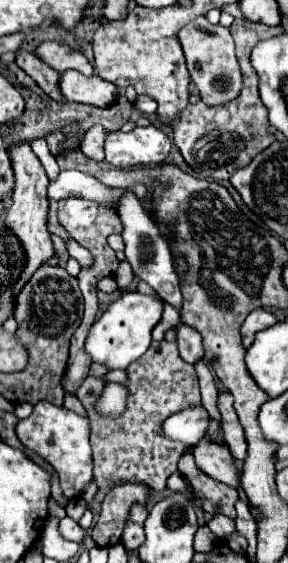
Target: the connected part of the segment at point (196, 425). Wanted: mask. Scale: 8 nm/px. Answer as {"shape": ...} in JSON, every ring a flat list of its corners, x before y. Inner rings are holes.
{"shape":[[189,407,165,419,165,423,161,425,161,433,165,435,165,439,181,441,193,447,205,435,207,421,209,413,203,407]]}

